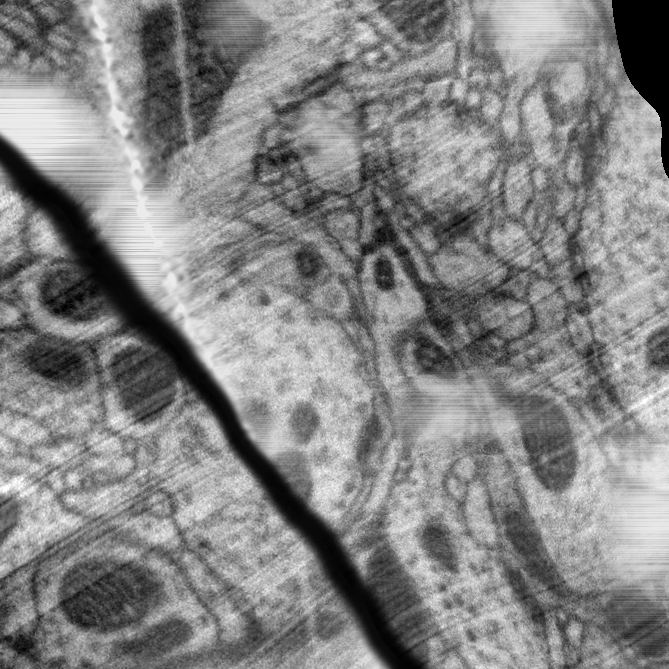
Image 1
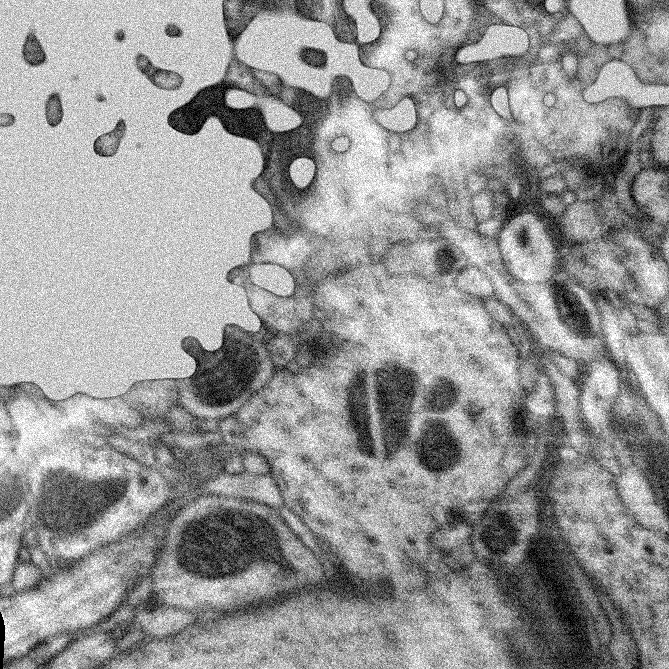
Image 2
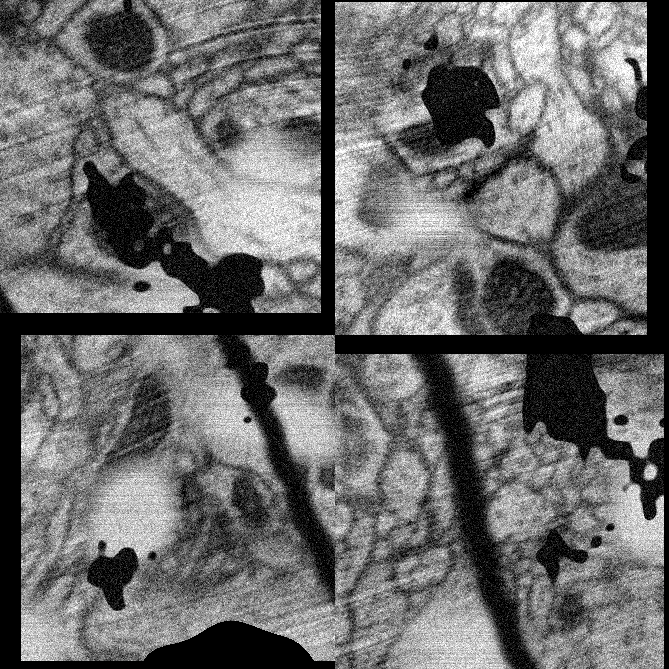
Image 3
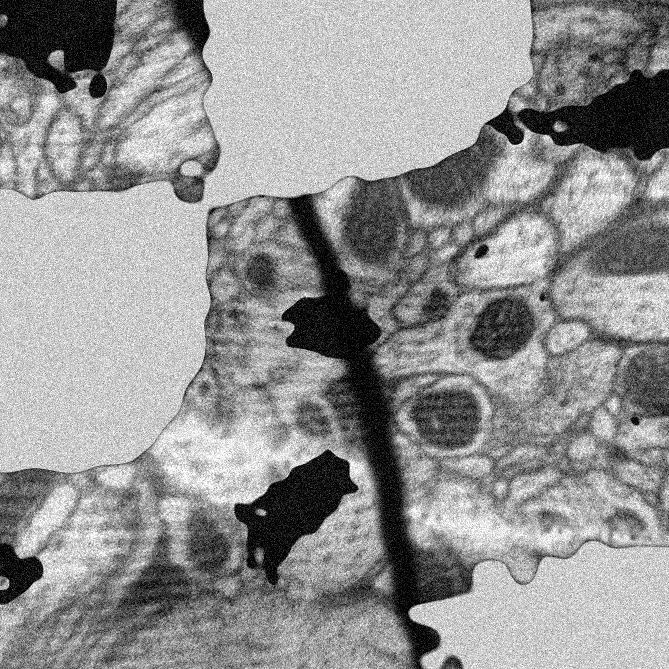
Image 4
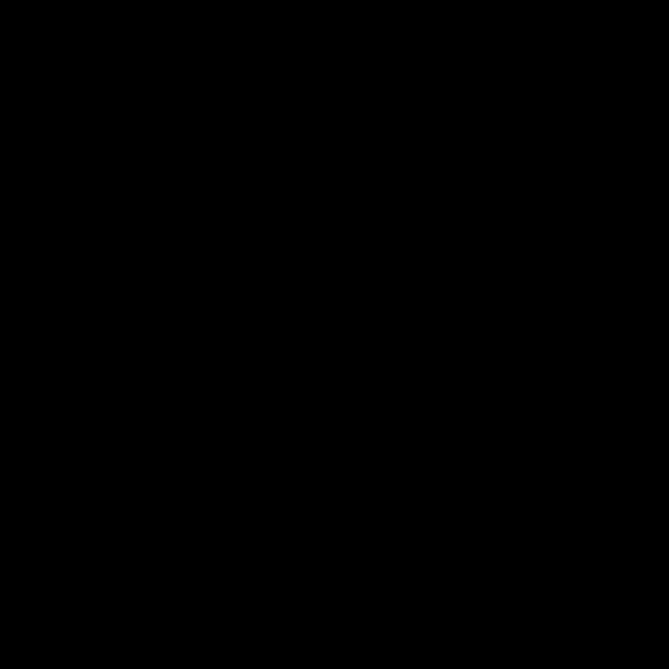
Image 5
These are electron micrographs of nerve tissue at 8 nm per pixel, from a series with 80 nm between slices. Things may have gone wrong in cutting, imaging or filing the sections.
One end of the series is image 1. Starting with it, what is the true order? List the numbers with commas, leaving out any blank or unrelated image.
1, 2, 4, 3

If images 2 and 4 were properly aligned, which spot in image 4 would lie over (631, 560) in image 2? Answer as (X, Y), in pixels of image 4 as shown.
(40, 597)

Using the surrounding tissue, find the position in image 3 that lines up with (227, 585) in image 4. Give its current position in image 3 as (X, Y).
(278, 565)

